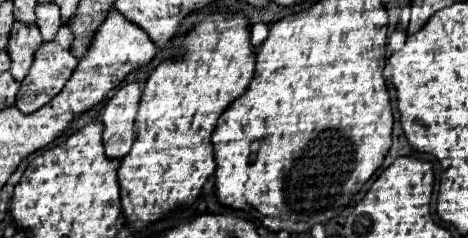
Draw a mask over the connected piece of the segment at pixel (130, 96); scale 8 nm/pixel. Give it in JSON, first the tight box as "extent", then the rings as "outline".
{"extent":[101,81,141,159],"outline":[[[129,81],[115,91],[101,111],[101,121],[105,125],[103,145],[105,155],[111,159],[121,159],[129,153],[135,139],[135,115],[141,99],[139,81]]]}

